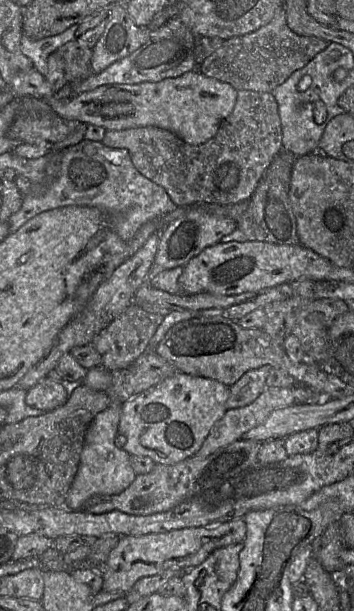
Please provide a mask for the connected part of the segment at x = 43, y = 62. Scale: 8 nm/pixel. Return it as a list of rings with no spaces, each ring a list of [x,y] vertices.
[[[74,24],[58,35],[41,39],[30,39],[22,35],[21,51],[32,61],[33,67],[45,76],[48,56],[67,42],[75,40],[78,28],[78,24]]]

